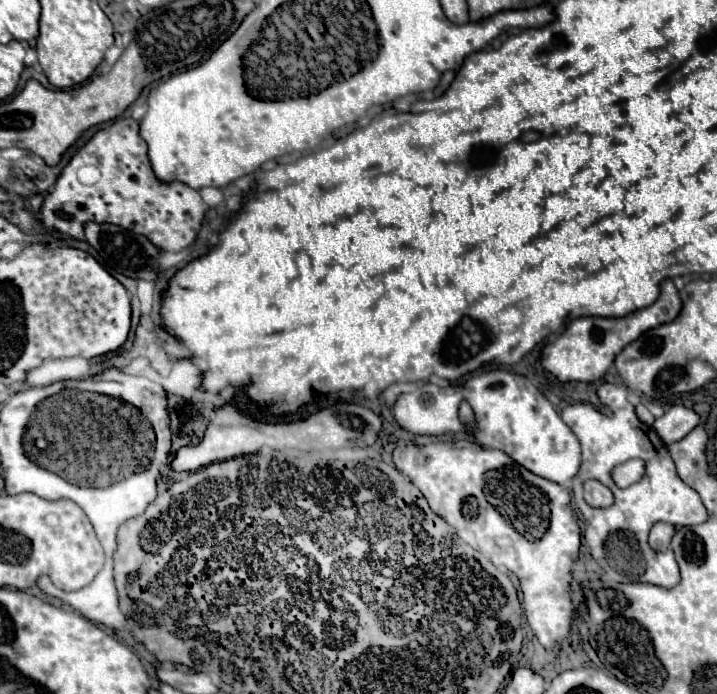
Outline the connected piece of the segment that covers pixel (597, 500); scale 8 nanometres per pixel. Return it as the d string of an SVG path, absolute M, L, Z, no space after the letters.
M596 482L594 487L591 487L591 485L586 486L584 498L594 508L608 508L608 506L614 504L612 492L604 484L600 484L600 482Z

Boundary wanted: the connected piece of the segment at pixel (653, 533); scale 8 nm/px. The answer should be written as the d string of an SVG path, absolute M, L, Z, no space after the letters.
M656 522L650 530L648 544L654 552L664 552L670 548L670 538L674 536L674 526L666 522Z

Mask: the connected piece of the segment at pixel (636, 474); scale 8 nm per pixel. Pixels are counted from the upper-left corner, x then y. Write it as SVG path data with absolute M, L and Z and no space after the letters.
M628 460L624 462L622 466L618 466L614 470L614 482L620 486L620 488L626 488L630 486L632 482L640 480L644 474L644 462L642 460Z

